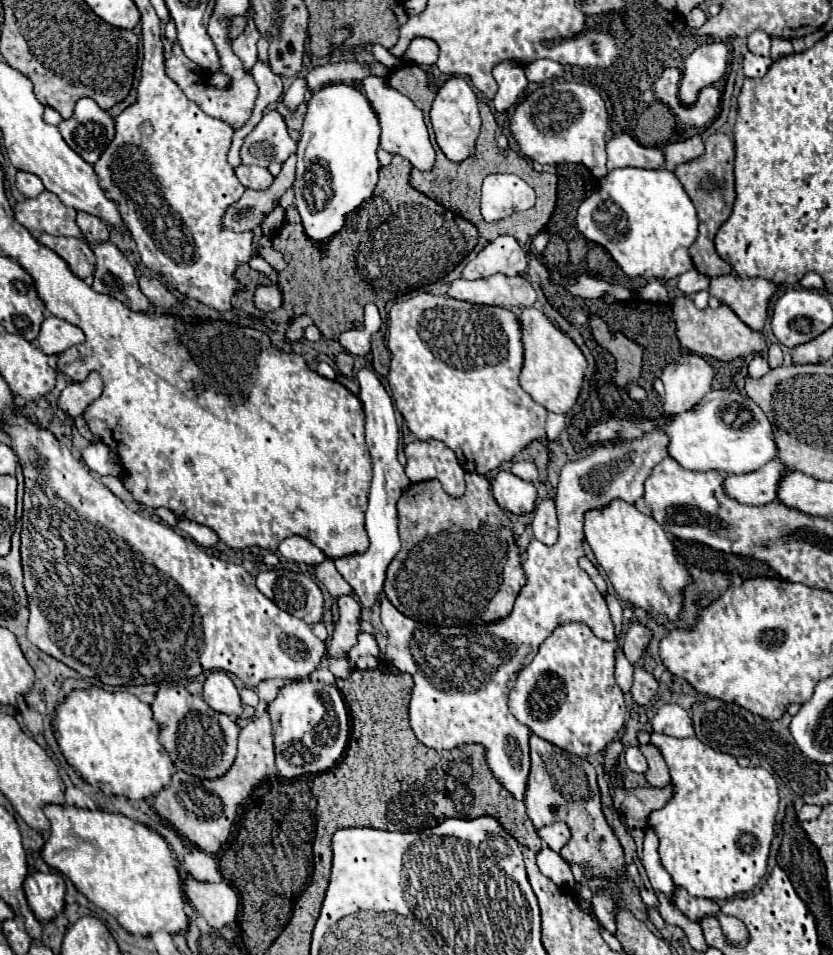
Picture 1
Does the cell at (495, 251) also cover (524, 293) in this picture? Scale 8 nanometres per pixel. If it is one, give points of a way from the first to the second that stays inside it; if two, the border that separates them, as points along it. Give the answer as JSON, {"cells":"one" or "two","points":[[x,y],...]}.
{"cells":"two","points":[[462,279],[472,281],[481,280],[482,278],[488,279],[490,278],[490,276],[495,275],[504,275],[509,277],[525,276]]}

